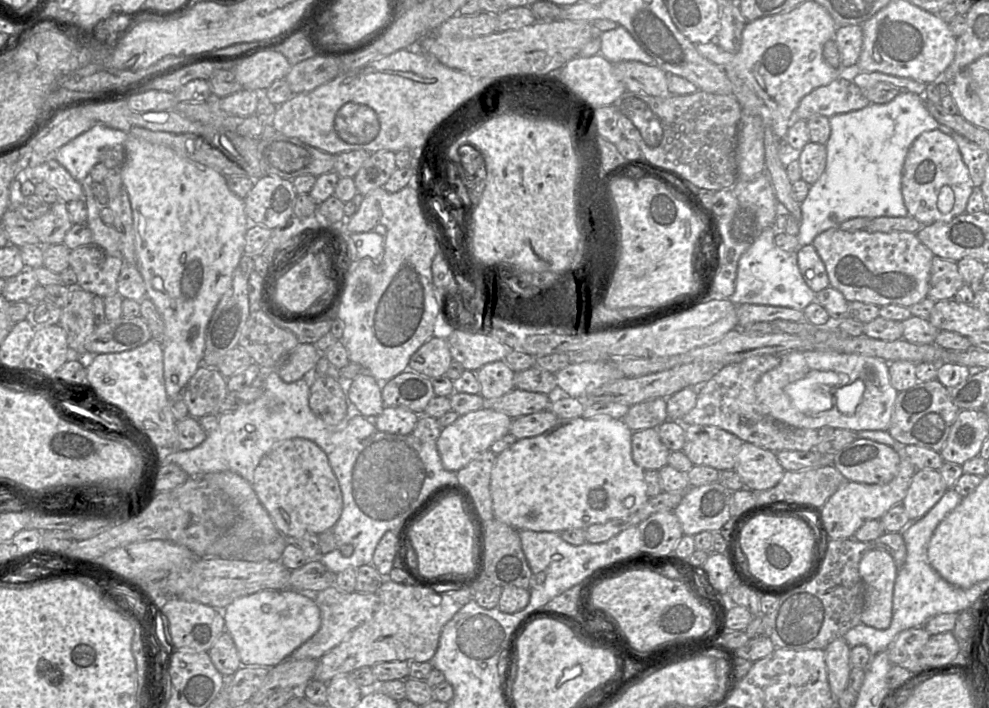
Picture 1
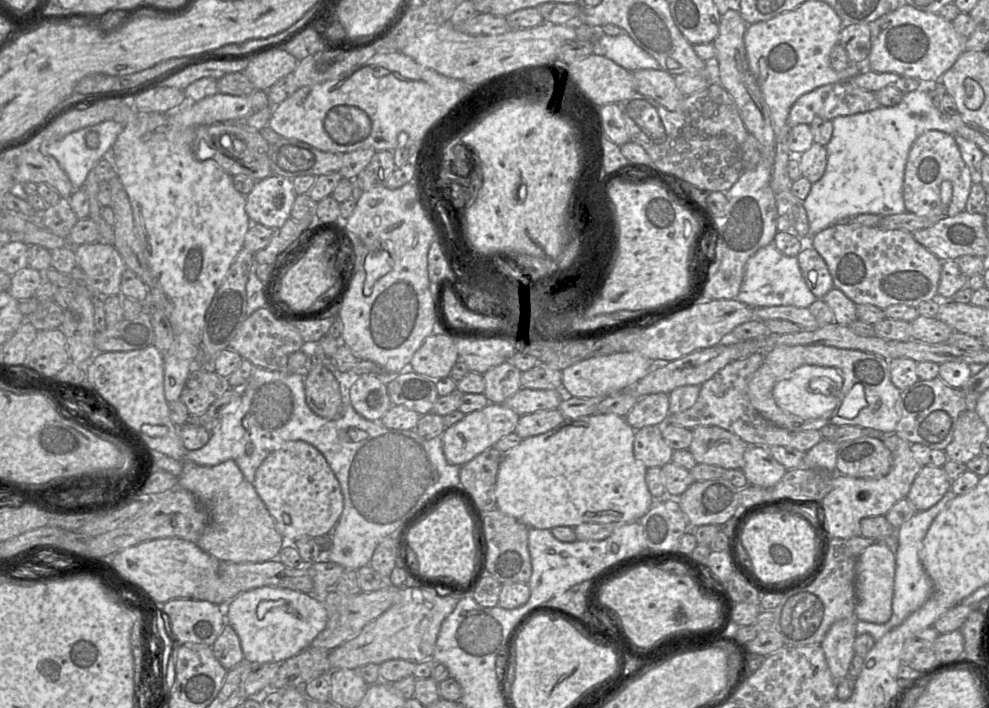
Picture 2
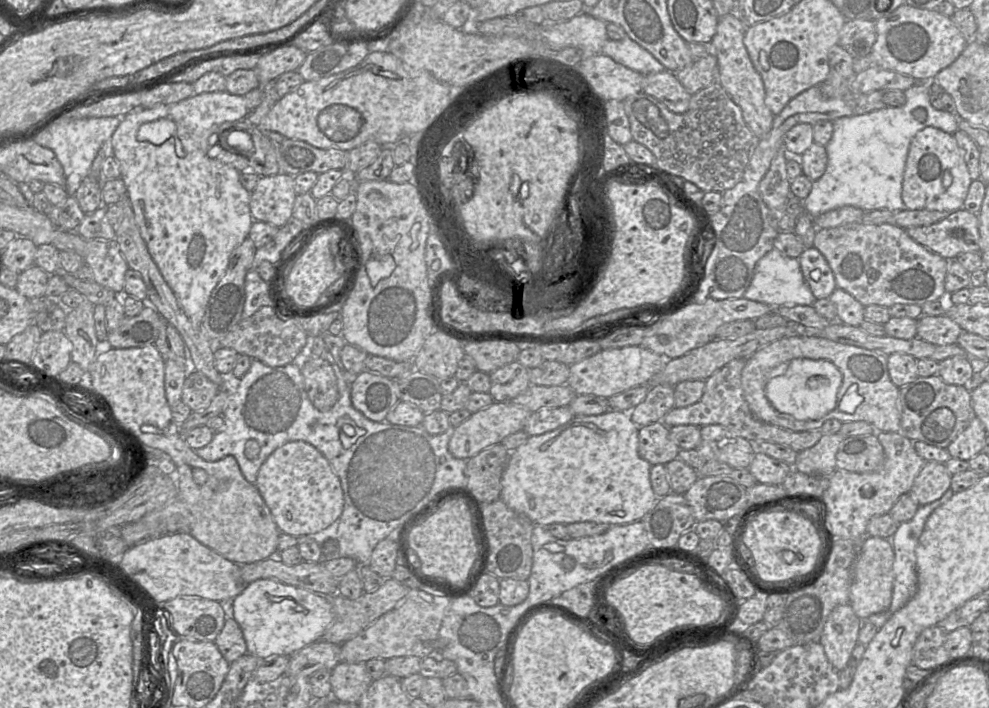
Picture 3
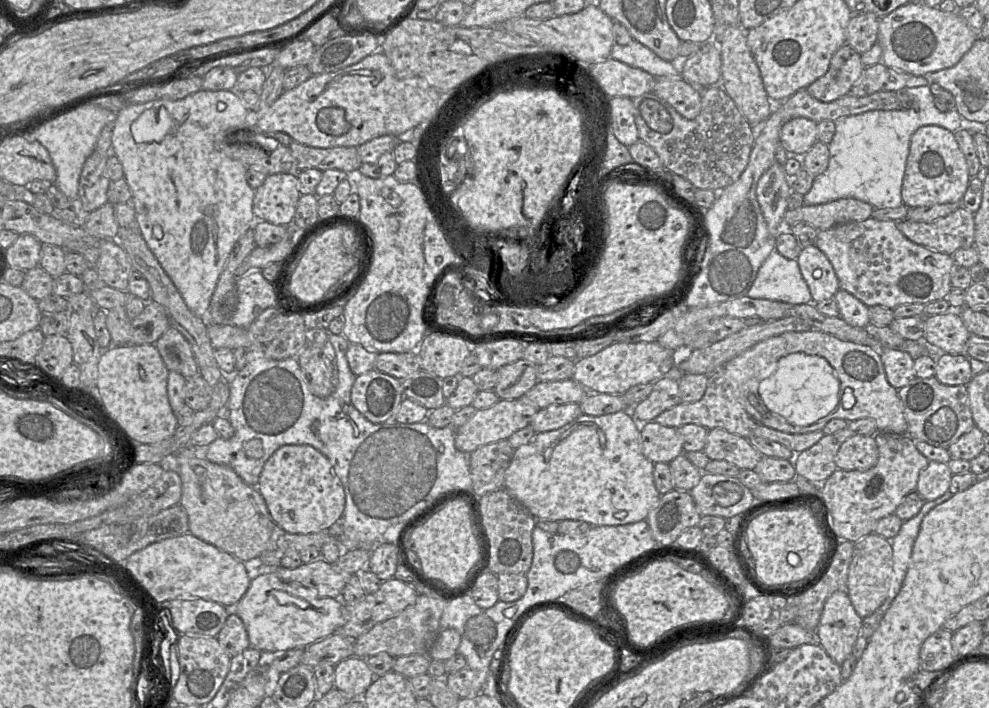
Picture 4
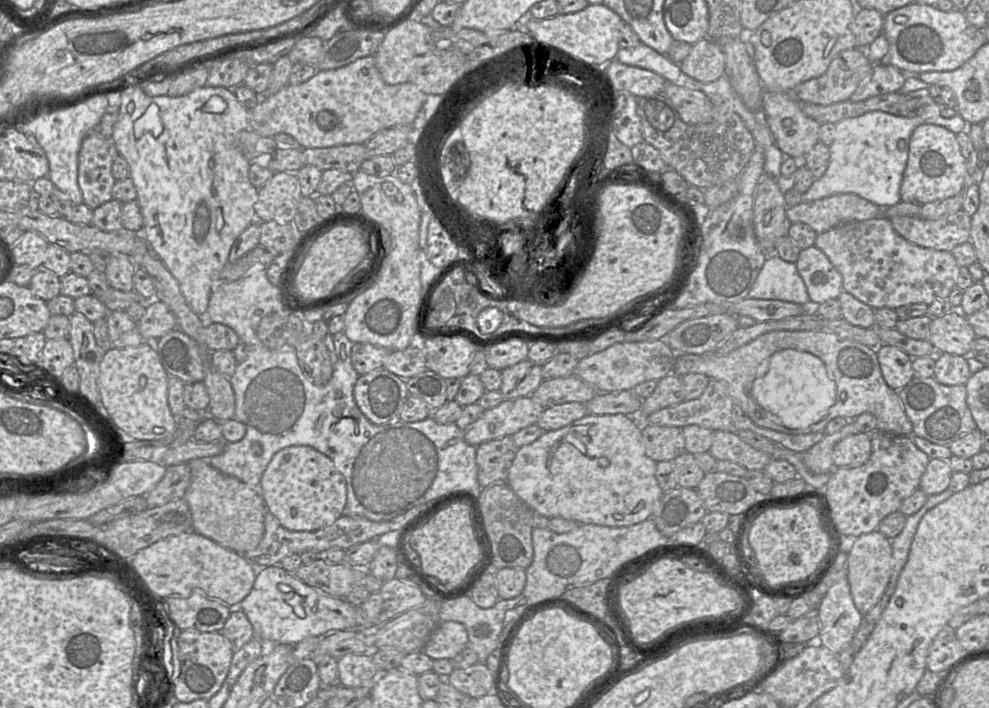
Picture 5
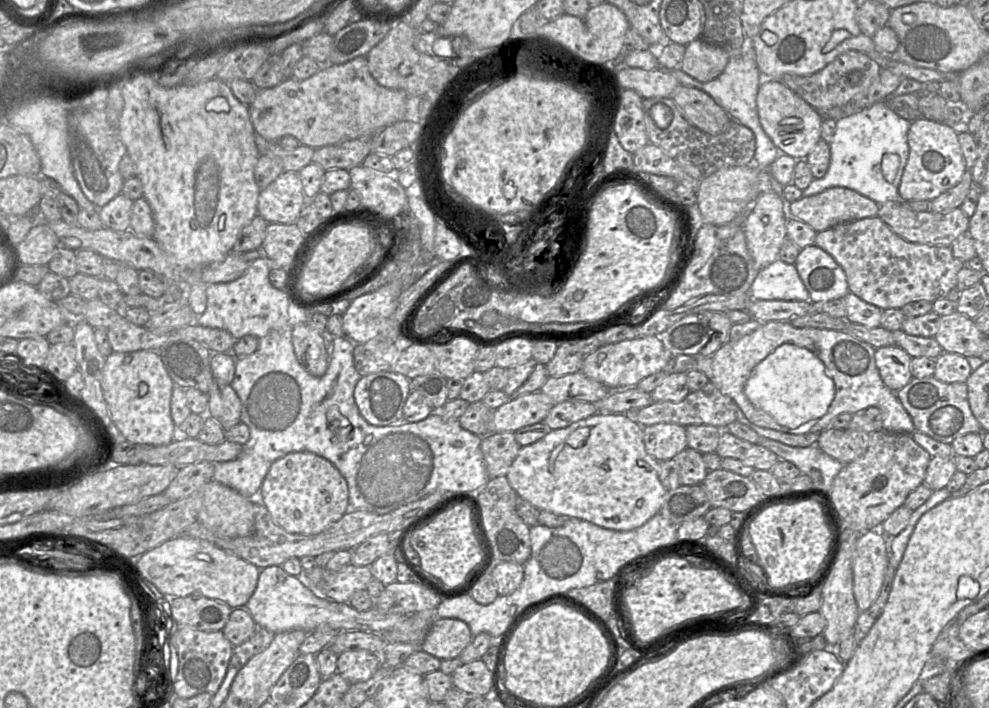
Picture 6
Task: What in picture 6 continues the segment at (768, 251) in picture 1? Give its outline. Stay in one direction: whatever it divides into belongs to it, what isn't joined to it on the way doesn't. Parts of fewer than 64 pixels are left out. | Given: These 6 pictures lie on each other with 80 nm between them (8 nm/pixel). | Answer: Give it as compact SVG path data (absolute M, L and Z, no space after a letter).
M780 259L759 270L750 287L750 296L753 300L810 300L795 264Z

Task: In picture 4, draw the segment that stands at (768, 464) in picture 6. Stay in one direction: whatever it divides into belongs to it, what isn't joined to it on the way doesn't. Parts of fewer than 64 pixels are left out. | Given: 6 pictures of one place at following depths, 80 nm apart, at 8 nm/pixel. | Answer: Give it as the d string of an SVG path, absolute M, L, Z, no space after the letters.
M722 428L708 430L703 451L710 460L725 460L739 469L754 470L763 456L747 438Z

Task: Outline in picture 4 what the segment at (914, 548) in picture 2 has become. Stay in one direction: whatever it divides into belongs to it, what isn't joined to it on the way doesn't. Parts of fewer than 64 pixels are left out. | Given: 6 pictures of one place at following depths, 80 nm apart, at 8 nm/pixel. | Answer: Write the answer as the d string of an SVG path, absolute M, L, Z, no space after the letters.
M948 490L941 497L926 501L917 515L909 520L903 521L898 534L893 539L888 539L891 541L893 550L893 569L887 595L889 599L887 602L893 602L901 589L910 565L914 543L918 536L923 518L931 509L947 501L952 495L953 494Z

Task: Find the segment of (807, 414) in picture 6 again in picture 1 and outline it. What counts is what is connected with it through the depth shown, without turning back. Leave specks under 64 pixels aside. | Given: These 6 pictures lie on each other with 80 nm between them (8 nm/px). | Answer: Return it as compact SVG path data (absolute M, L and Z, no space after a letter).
M811 370L803 378L788 384L785 393L795 407L805 414L832 408L834 390L841 385L841 375L834 371Z

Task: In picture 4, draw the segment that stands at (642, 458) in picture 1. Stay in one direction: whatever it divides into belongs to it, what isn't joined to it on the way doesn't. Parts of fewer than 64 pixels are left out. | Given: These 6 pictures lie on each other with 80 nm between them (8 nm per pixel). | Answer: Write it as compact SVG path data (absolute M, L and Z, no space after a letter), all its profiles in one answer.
M655 421L640 423L641 449L653 463L670 463L683 453L682 439L676 427Z

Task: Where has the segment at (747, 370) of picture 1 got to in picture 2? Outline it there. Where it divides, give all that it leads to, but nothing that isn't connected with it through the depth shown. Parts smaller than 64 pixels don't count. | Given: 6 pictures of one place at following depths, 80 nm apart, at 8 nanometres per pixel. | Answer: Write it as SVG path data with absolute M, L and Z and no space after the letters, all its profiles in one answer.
M754 353L728 363L700 385L698 398L690 408L669 414L667 422L690 429L696 426L719 426L736 434L749 446L784 446L807 452L822 439L818 430L791 431L777 426L763 417L751 404L748 383L761 366L764 354Z

